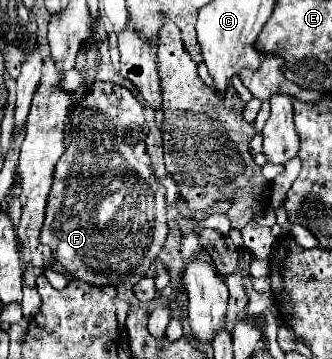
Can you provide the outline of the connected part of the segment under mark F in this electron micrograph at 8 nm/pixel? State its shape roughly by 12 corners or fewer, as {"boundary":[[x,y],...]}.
{"boundary":[[95,81],[71,111],[41,243],[131,289],[167,239],[145,107]]}

